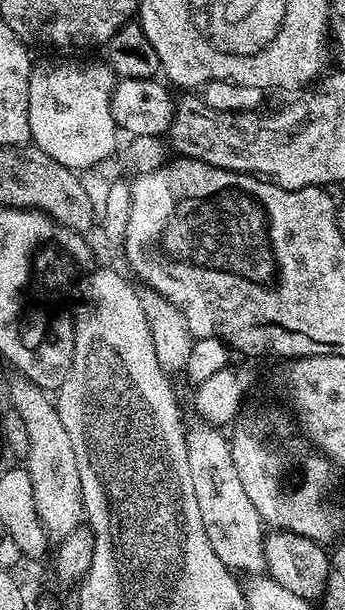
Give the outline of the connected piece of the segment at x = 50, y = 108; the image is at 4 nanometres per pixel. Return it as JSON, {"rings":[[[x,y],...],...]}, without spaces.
{"rings":[[[101,59],[98,60],[42,60],[30,69],[28,82],[28,126],[33,147],[56,158],[65,168],[90,170],[101,160],[109,161],[115,155],[114,132],[116,125],[112,118],[112,98],[116,77]]]}

